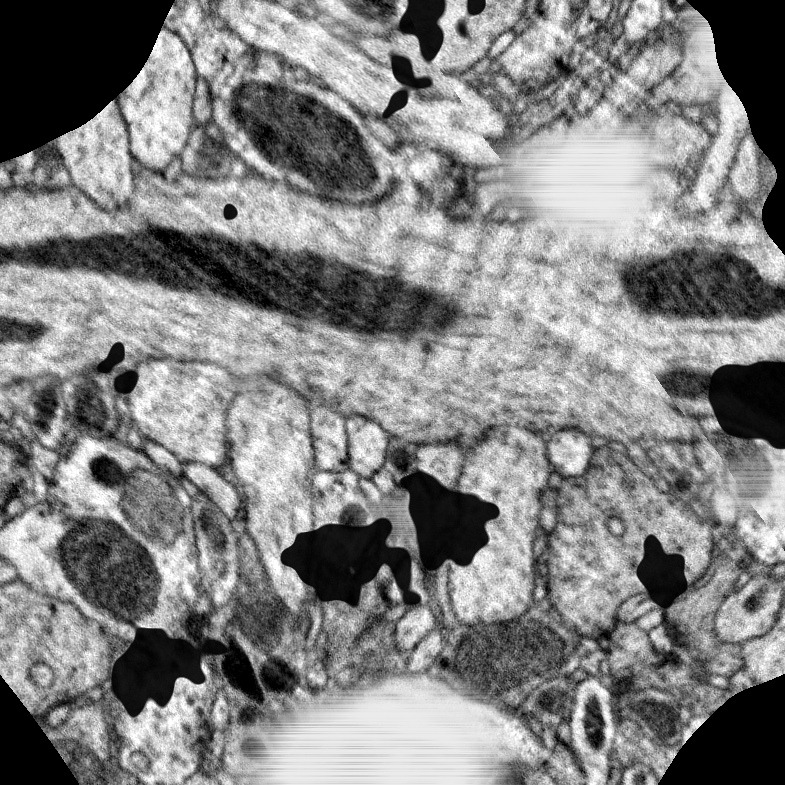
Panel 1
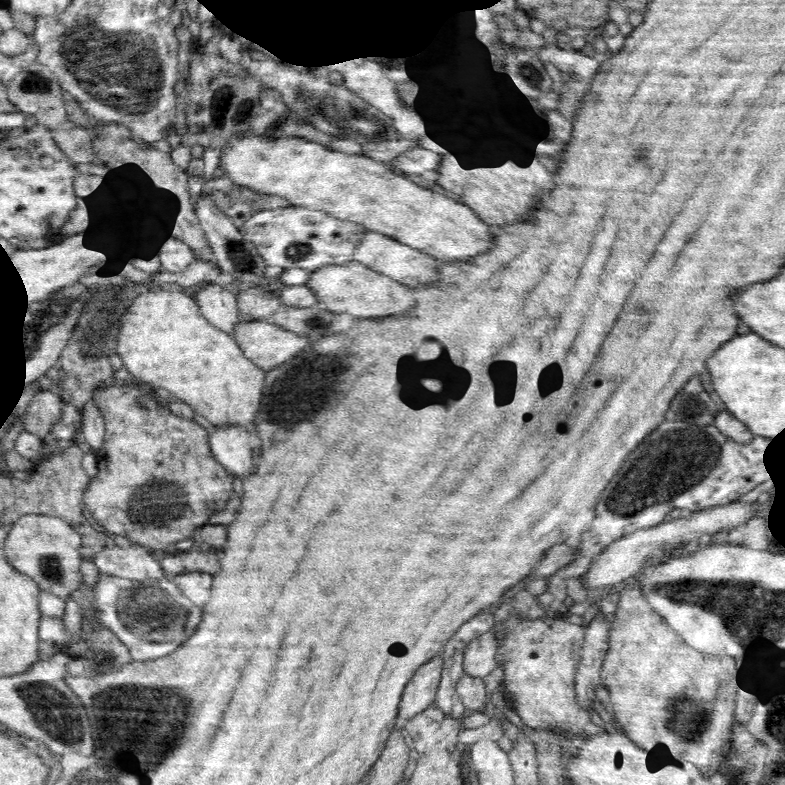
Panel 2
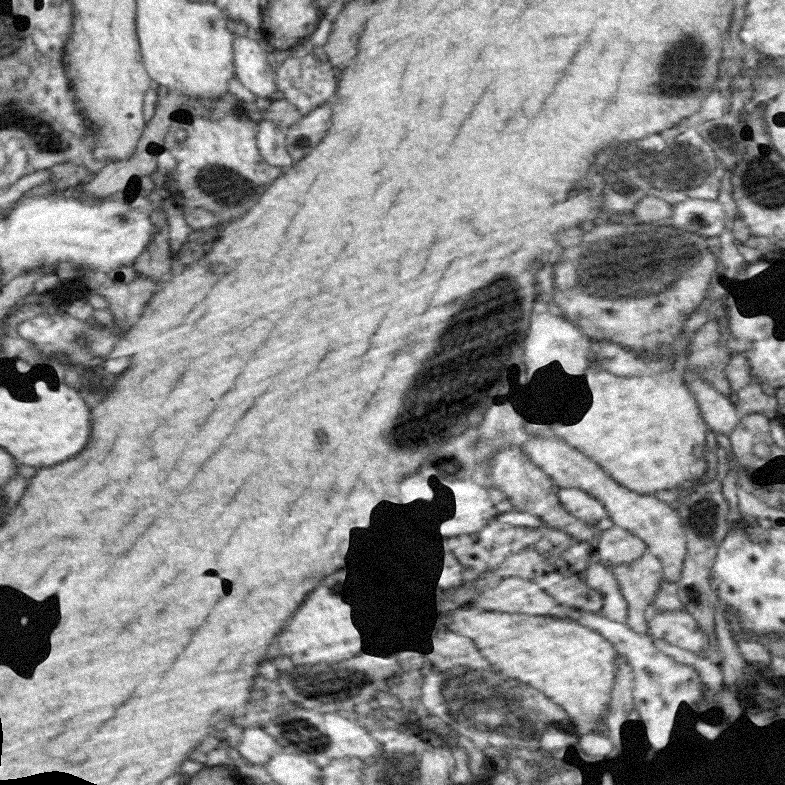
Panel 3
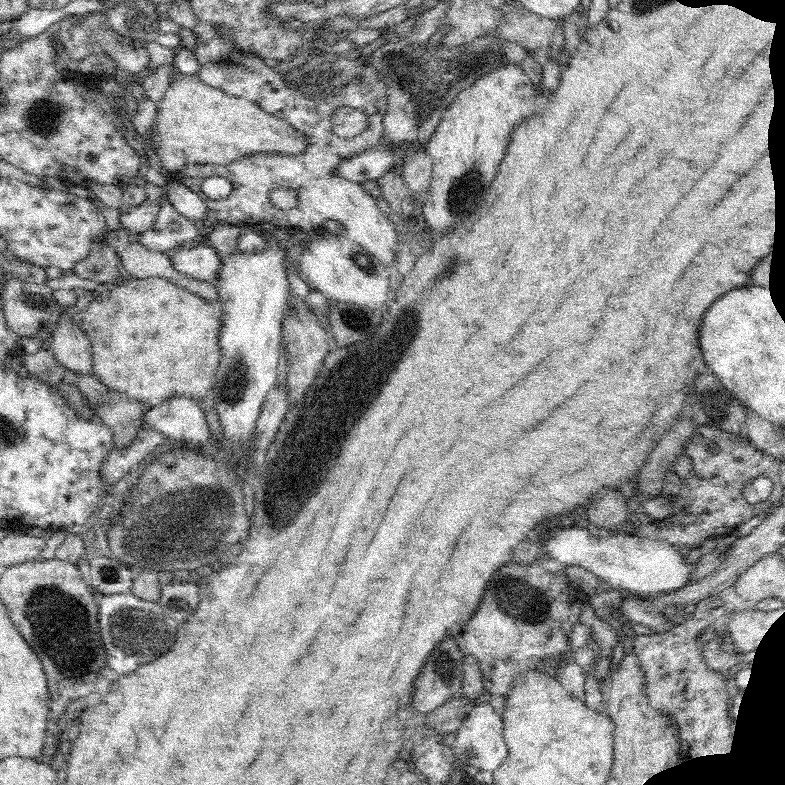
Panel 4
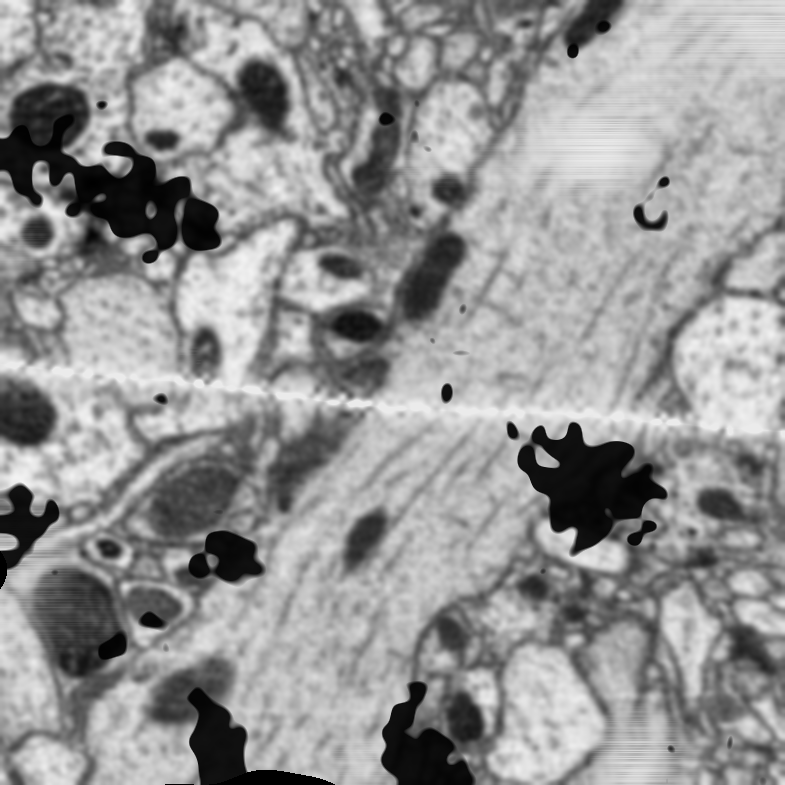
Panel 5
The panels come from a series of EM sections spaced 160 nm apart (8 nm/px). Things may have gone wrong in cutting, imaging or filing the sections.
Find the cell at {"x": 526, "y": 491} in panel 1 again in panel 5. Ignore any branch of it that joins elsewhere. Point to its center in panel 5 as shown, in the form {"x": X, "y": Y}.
{"x": 119, "y": 329}

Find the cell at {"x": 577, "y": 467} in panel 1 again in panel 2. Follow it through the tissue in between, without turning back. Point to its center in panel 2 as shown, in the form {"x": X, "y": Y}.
{"x": 233, "y": 447}

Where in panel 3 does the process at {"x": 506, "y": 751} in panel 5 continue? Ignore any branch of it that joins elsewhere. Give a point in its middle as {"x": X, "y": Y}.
{"x": 194, "y": 49}

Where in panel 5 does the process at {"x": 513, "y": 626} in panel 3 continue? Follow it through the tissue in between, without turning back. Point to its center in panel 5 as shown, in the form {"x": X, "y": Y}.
{"x": 178, "y": 114}

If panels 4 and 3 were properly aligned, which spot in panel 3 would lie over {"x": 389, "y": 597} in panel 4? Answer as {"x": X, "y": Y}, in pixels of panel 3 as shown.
{"x": 358, "y": 208}

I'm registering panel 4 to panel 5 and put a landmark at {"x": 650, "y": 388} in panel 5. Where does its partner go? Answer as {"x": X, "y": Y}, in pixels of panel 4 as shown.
{"x": 675, "y": 375}

